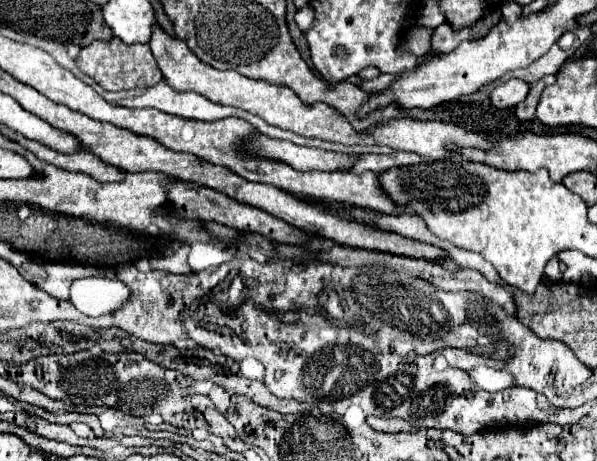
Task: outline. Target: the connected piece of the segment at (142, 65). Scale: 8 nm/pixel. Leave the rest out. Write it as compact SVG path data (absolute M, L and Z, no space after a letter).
M113 38L109 42L95 40L93 44L89 44L87 48L81 50L81 54L77 58L77 66L105 90L149 88L149 86L153 86L153 84L163 80L149 46L145 46L145 44L127 46L119 38Z

